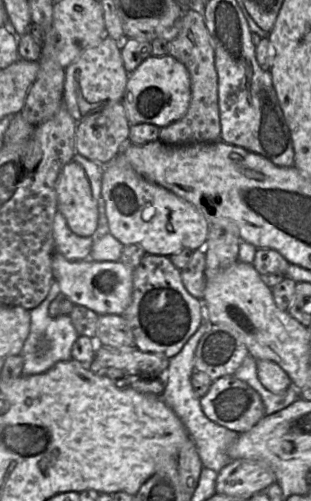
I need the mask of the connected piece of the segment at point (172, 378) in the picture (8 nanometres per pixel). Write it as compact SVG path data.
M203 320L200 327L187 341L181 351L170 359L168 369L164 375L165 389L161 397L162 400L178 416L189 433L190 438L196 445L203 467L213 470L218 474L231 462L228 455L228 448L237 439L239 434L220 426L207 418L200 406L200 398L196 396L191 383L191 377L195 371L194 358L196 348L203 335L211 328L212 325L213 324L211 322L205 322Z

